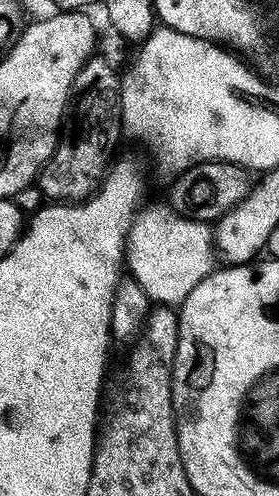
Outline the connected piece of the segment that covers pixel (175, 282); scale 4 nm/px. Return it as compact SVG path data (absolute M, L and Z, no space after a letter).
M154 205L145 209L135 216L130 225L124 259L127 268L132 270L132 275L144 287L151 302L176 307L215 268L213 230L209 224L187 219L166 205Z

